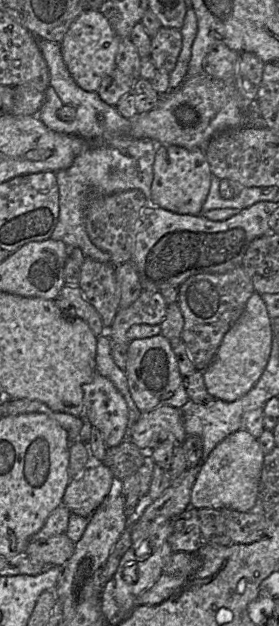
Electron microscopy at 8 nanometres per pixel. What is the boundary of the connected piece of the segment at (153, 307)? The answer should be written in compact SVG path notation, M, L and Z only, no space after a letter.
M142 290L127 308L119 308L111 326L106 330L112 344L128 344L127 331L137 324L160 325L165 319L168 304L159 292Z

